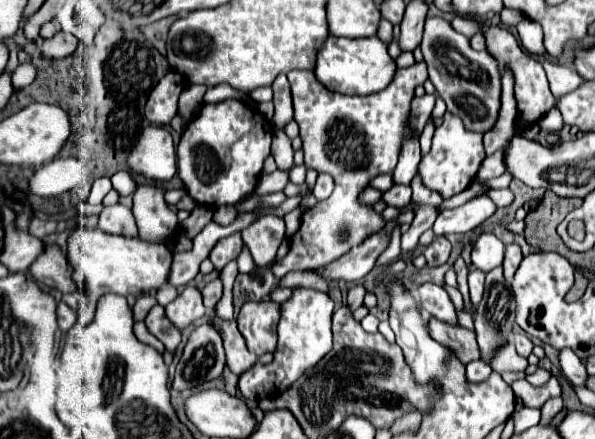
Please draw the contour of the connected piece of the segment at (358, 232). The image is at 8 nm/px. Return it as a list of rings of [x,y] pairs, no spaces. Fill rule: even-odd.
[[[415,63],[411,67],[398,69],[393,81],[377,95],[341,95],[317,83],[313,71],[289,71],[287,79],[291,83],[295,121],[301,129],[305,167],[329,173],[335,179],[335,191],[329,199],[317,203],[301,219],[301,227],[291,237],[289,253],[271,265],[277,279],[285,277],[289,271],[315,271],[339,259],[355,245],[361,245],[369,235],[377,233],[385,219],[377,215],[371,207],[359,203],[361,191],[375,179],[375,175],[392,173],[401,151],[401,141],[413,131],[409,129],[409,103],[417,85],[427,79],[425,63]],[[395,115],[401,115],[401,125],[393,123]]]

